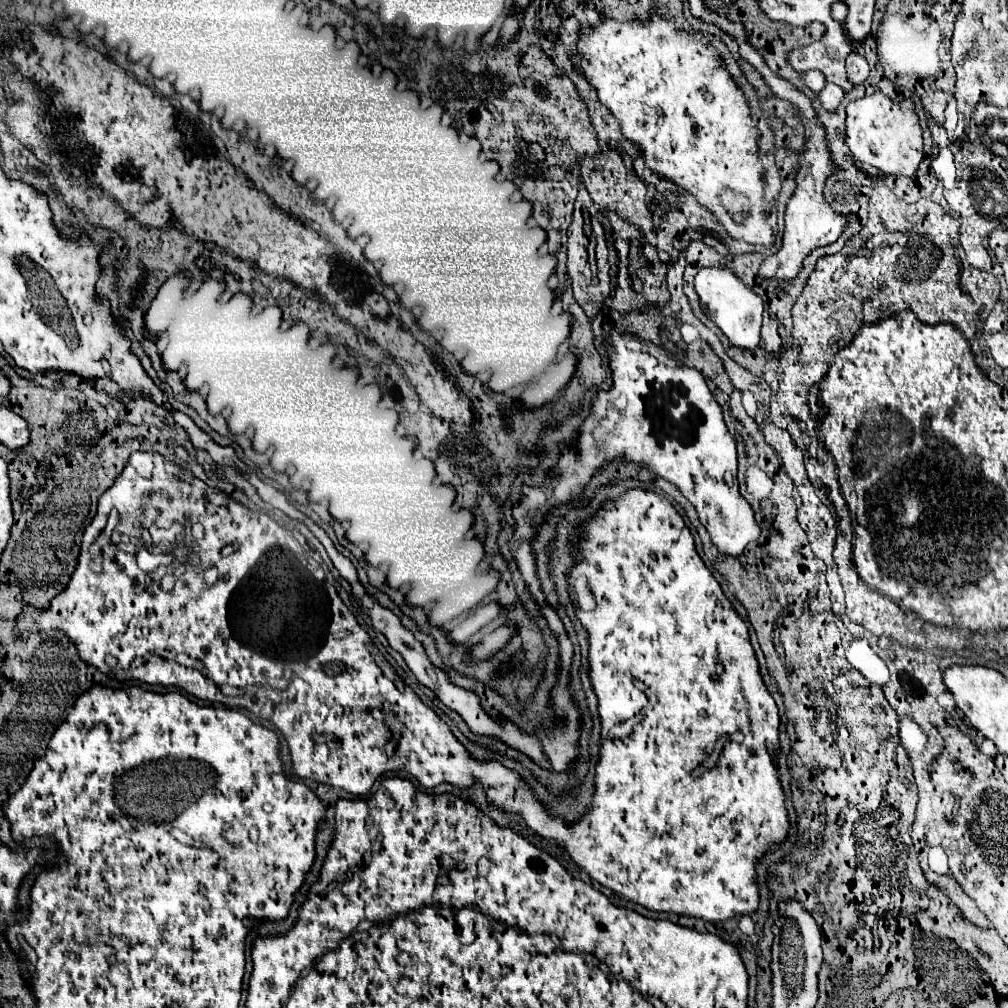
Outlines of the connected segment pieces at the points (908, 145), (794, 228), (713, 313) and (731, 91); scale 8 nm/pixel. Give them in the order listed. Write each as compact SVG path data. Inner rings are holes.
M875 92L851 102L847 106L845 142L849 144L857 160L867 162L887 174L911 176L923 160L923 134L919 126L919 116L915 112L913 100L909 98L895 102L883 92Z
M743 36L741 38L741 54L747 62L751 62L765 78L765 82L771 86L773 94L779 96L779 98L785 98L789 102L793 102L801 114L801 120L807 128L807 148L803 150L799 162L801 162L801 168L797 172L797 188L787 204L787 212L785 212L785 236L783 236L783 246L781 250L771 256L771 258L765 258L761 268L759 268L759 276L761 278L769 278L769 280L777 280L777 282L791 282L791 278L795 278L801 268L803 268L803 260L815 250L815 248L821 248L821 246L827 246L827 244L833 244L845 230L847 226L847 216L841 216L837 210L833 210L827 202L825 202L825 196L823 196L823 184L827 180L827 176L833 176L833 172L837 172L837 164L831 160L831 150L827 146L827 138L825 138L825 128L821 126L817 114L815 114L815 108L811 106L811 100L799 92L791 82L787 82L785 78L781 78L779 74L775 74L763 60L761 52L755 50L749 40Z
M701 268L693 284L707 318L721 328L721 332L729 338L729 342L741 350L755 350L761 340L759 330L761 330L763 300L753 290L749 290L743 284L743 280L737 278L729 268Z
M653 6L647 22L641 22L639 18L619 22L601 16L599 26L581 26L577 54L573 54L571 60L589 80L589 84L593 84L599 102L617 118L621 134L641 150L645 166L653 174L691 192L703 208L715 214L717 222L733 240L743 240L757 246L771 246L775 242L763 210L765 166L759 158L759 128L751 118L745 94L735 84L735 78L729 74L723 56L713 44L697 40L687 30L679 30L673 18L659 16L657 6ZM725 188L741 192L749 198L751 210L743 224L737 224L719 202L719 192Z

